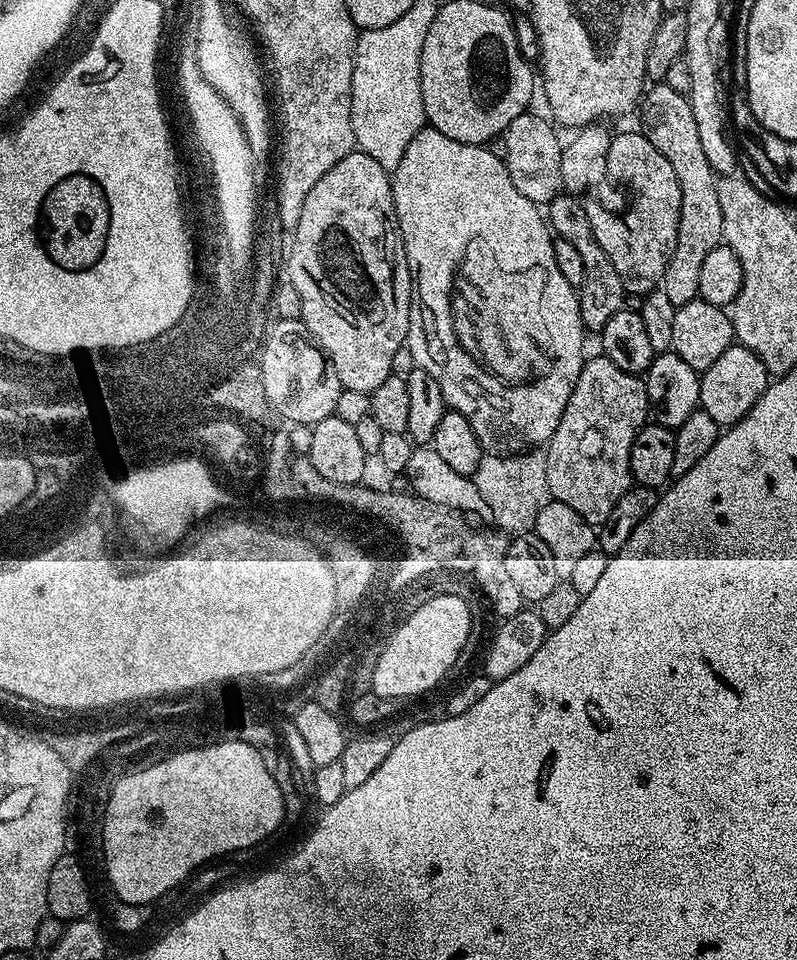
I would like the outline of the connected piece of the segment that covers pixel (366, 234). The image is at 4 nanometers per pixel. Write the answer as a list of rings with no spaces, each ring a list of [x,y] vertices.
[[[354,150],[350,154],[346,154],[346,158],[342,158],[342,162],[330,166],[330,170],[326,170],[326,174],[322,174],[322,178],[318,178],[318,182],[314,182],[314,190],[310,190],[310,194],[306,194],[302,214],[294,229],[296,237],[293,240],[291,237],[290,247],[286,252],[286,280],[287,283],[294,286],[294,290],[298,290],[298,298],[302,298],[300,319],[308,327],[312,337],[319,342],[321,350],[328,355],[328,361],[332,363],[340,379],[341,388],[362,390],[369,394],[378,390],[378,386],[382,386],[382,382],[386,382],[386,378],[392,375],[394,354],[398,354],[398,350],[405,347],[408,339],[408,323],[410,322],[414,285],[403,243],[394,231],[396,227],[396,207],[392,201],[390,173],[382,166],[378,166],[378,162],[374,162],[374,158],[370,158],[365,152]]]

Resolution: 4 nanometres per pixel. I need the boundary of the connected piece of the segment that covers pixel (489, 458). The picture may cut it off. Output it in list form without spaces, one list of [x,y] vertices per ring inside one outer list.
[[[532,448],[515,454],[485,453],[479,462],[474,479],[479,493],[488,506],[489,515],[506,534],[529,533],[535,527],[538,510],[551,499],[546,477],[546,450],[542,448]]]

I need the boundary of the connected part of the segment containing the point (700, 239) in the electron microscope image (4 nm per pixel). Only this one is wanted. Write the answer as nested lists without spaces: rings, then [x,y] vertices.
[[[656,82],[643,93],[638,105],[639,112],[640,120],[644,123],[644,136],[654,142],[654,150],[662,150],[662,154],[666,154],[666,162],[674,166],[674,174],[678,174],[678,186],[682,190],[678,238],[662,281],[666,298],[670,298],[670,302],[674,302],[679,310],[686,306],[686,302],[699,297],[698,278],[702,271],[702,261],[724,239],[722,206],[718,204],[716,189],[718,174],[710,162],[706,162],[706,150],[702,150],[702,141],[698,139],[698,125],[694,122],[694,110],[690,110],[687,96],[678,94],[678,90],[670,90],[670,86],[663,82]]]

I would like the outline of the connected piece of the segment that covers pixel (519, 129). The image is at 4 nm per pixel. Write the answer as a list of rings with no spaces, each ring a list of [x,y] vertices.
[[[529,110],[518,114],[514,122],[510,122],[504,131],[502,139],[506,144],[506,154],[503,158],[506,170],[510,174],[510,182],[518,189],[518,194],[526,194],[530,202],[537,206],[547,206],[553,198],[561,195],[562,182],[562,139],[555,132],[551,119],[543,120],[535,116],[535,111]]]

